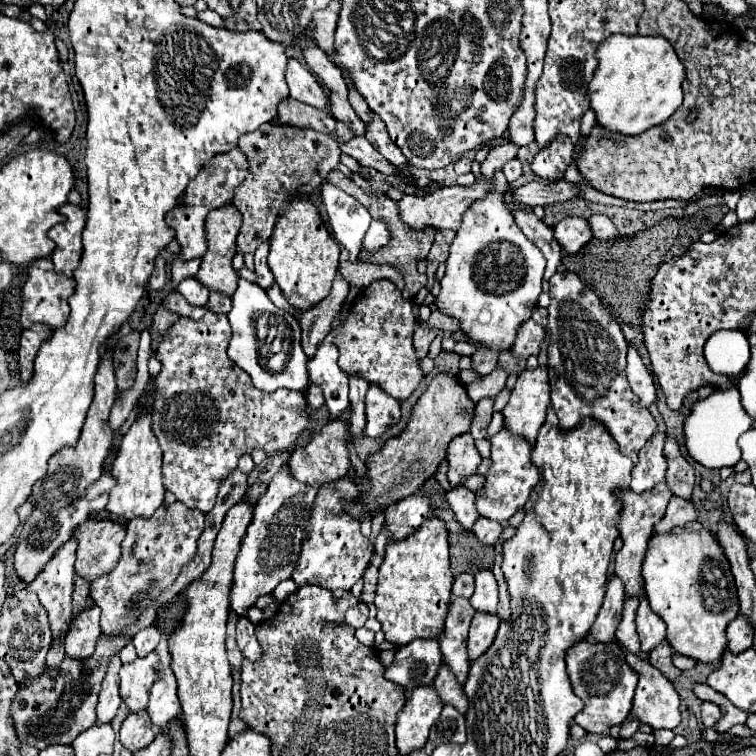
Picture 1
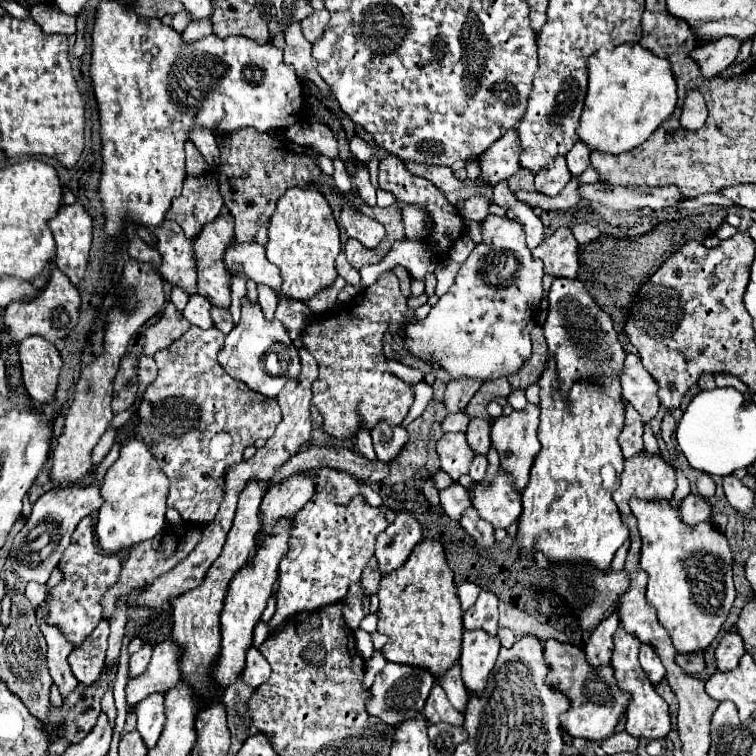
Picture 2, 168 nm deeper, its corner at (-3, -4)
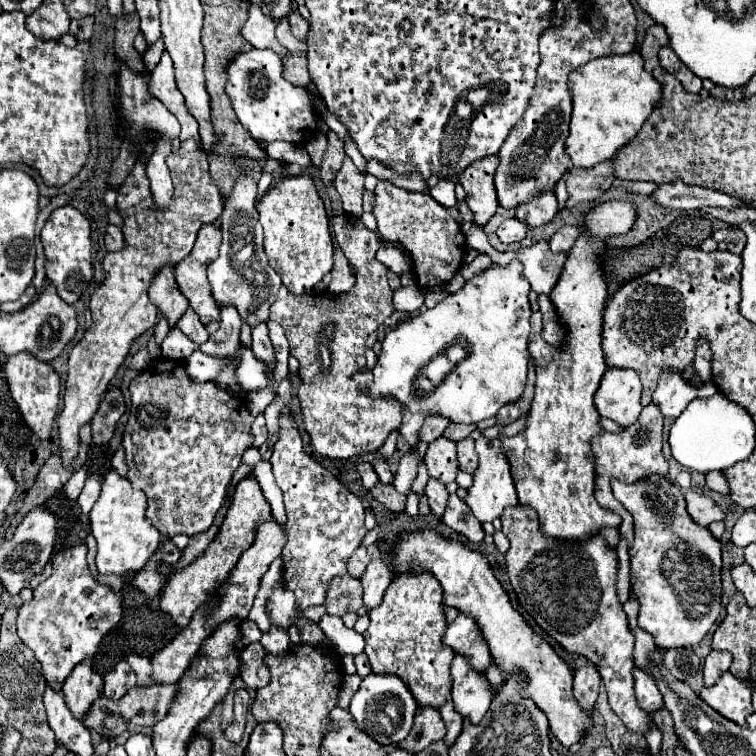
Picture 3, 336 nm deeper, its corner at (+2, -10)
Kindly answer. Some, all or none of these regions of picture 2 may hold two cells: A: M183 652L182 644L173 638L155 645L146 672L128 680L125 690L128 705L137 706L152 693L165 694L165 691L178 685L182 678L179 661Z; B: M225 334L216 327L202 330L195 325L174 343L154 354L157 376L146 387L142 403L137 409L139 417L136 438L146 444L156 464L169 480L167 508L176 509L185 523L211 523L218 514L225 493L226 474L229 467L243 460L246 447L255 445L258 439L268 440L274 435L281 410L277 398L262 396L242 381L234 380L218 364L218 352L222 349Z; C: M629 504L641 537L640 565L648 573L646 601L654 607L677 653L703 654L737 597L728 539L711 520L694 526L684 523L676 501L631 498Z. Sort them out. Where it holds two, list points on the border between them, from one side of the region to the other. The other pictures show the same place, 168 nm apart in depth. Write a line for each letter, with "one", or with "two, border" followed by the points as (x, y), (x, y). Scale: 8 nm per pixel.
A: one
B: one
C: one

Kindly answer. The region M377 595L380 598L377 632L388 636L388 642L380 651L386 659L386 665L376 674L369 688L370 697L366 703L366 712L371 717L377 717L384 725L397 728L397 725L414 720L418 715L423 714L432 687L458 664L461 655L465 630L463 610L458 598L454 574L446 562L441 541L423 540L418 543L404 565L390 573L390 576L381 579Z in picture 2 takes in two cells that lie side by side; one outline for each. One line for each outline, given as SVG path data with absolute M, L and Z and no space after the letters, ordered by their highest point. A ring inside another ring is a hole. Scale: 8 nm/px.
M423 540L399 569L380 581L377 632L388 636L380 653L390 664L426 669L438 683L457 665L463 642L463 610L440 540Z
M386 662L369 688L370 697L366 703L366 712L371 717L377 717L384 725L397 728L397 725L423 714L427 697L435 683L434 677L426 669Z

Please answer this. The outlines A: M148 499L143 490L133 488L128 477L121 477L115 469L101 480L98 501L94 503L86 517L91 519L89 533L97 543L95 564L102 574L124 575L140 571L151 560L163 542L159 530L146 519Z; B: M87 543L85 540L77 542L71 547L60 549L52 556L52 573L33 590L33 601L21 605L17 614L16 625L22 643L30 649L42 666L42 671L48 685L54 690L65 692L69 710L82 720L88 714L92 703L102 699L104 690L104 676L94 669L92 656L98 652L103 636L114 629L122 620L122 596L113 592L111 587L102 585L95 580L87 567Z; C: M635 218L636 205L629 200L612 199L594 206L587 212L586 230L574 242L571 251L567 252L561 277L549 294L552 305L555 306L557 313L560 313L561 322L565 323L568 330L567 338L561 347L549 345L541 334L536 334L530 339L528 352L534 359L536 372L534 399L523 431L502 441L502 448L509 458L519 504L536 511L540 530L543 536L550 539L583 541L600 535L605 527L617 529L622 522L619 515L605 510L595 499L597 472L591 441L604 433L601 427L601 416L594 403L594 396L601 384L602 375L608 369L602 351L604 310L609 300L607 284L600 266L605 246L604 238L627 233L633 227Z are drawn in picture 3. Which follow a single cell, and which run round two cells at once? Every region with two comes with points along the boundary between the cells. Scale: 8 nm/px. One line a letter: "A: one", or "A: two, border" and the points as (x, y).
A: one
B: two, border (91, 656), (83, 658), (66, 675), (61, 686), (62, 689)
C: one

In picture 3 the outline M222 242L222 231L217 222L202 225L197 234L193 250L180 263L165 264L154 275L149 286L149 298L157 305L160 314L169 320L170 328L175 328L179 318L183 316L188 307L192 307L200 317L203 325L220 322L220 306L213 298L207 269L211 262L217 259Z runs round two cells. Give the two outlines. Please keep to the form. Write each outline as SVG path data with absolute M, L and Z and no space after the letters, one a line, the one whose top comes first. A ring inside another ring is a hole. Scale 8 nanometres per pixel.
M217 222L202 225L191 253L189 253L185 259L182 259L180 263L174 264L177 286L179 286L179 289L181 289L181 292L189 301L189 306L192 307L196 315L200 317L203 325L208 325L212 322L220 322L220 306L217 300L213 298L213 293L210 290L207 269L210 263L217 259L221 242L222 231Z
M165 264L154 275L149 286L149 298L157 305L160 314L175 328L179 318L188 309L189 301L177 286L174 264Z

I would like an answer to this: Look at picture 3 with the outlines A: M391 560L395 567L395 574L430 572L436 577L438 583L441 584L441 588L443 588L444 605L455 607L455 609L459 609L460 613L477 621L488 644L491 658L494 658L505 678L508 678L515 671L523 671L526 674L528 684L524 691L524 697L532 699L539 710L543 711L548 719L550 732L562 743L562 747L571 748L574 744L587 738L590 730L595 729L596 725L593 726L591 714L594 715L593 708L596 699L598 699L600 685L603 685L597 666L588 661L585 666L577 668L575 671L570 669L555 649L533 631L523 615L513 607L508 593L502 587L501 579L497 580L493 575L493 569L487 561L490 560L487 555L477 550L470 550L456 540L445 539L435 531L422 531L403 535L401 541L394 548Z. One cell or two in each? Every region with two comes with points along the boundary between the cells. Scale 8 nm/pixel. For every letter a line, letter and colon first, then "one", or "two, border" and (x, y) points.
A: two, border (574, 671), (571, 688), (574, 698), (581, 706), (592, 710)

